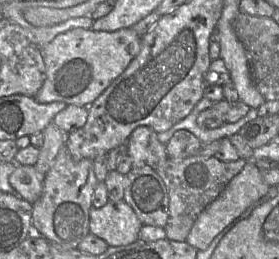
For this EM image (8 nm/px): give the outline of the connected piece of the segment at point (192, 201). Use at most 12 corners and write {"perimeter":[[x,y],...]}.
{"perimeter":[[193,155],[155,171],[169,196],[166,239],[186,242],[200,213],[245,166]]}

